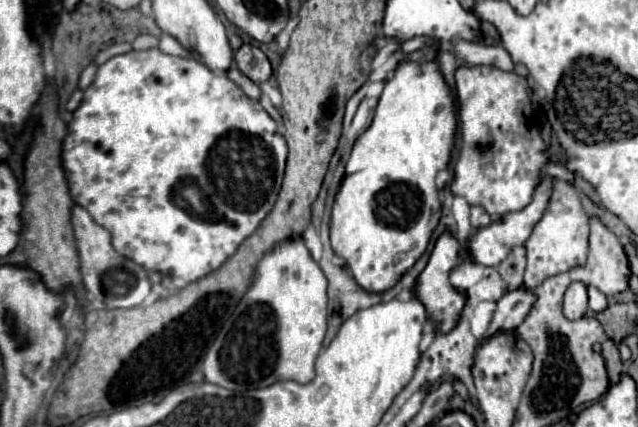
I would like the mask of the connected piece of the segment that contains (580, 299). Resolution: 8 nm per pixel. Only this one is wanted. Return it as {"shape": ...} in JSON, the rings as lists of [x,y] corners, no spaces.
{"shape":[[[572,282],[564,294],[564,316],[578,320],[588,310],[588,286],[584,282]]]}

